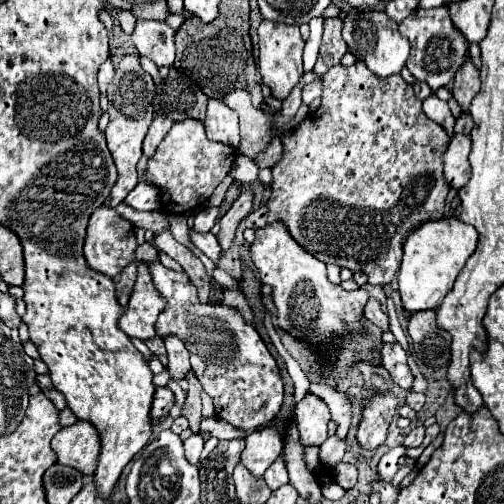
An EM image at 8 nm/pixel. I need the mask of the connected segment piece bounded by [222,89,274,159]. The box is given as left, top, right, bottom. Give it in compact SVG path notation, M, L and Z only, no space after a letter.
M236 89L222 97L222 101L234 109L240 115L240 145L238 153L246 157L256 157L260 151L266 149L266 145L272 139L272 117L270 113L264 113L262 109L256 109L250 103L248 91Z

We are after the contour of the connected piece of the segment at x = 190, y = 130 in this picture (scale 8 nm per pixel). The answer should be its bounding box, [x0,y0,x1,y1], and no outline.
[144,119,236,215]

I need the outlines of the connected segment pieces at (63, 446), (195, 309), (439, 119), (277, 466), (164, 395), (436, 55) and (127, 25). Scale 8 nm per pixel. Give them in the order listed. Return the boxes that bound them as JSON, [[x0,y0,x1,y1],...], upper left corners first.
[[52,421,100,475],[148,261,282,431],[422,93,456,135],[264,457,288,489],[150,387,174,419],[400,7,468,91],[117,10,137,35]]

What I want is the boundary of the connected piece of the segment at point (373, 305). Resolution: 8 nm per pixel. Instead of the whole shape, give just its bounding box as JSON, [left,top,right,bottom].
[364,299,388,331]

